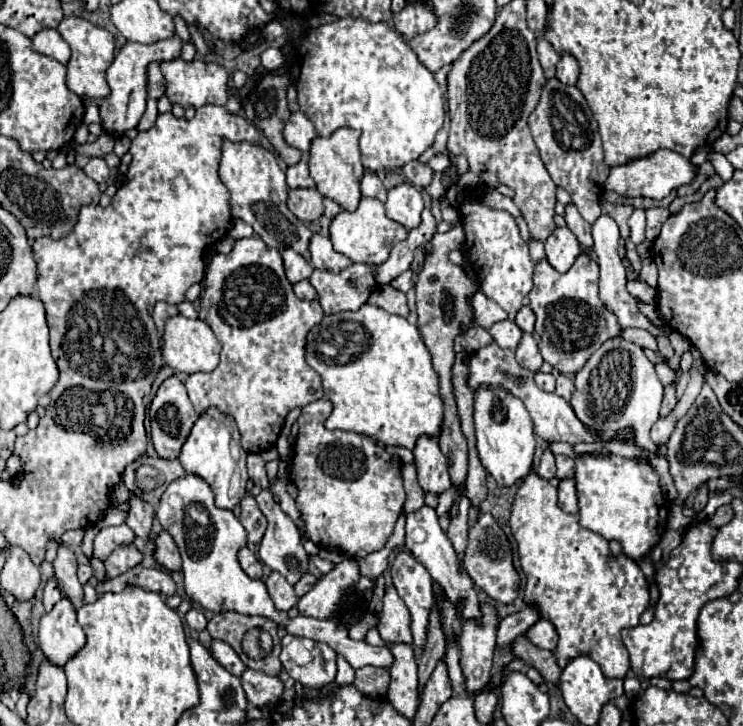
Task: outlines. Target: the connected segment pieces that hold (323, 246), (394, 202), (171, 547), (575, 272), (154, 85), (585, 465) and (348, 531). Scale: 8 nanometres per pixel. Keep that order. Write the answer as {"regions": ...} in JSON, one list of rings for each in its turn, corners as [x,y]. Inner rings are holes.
{"regions":[[[[315,233],[313,239],[311,239],[311,261],[309,263],[315,269],[339,273],[339,271],[343,271],[343,269],[347,269],[351,265],[351,259],[337,253],[333,249],[329,237],[321,237],[319,233]]],[[[401,183],[387,191],[387,217],[401,223],[407,229],[413,229],[421,223],[423,199],[421,191],[411,183]]],[[[163,529],[155,539],[155,551],[153,551],[153,557],[157,559],[159,565],[165,565],[165,569],[169,571],[177,571],[181,569],[181,555],[179,555],[179,549],[173,541],[173,537]]],[[[585,251],[579,253],[579,257],[575,259],[575,263],[571,265],[571,269],[567,273],[559,273],[545,257],[535,265],[535,285],[533,285],[531,293],[529,293],[529,299],[531,299],[529,307],[533,309],[533,313],[537,317],[533,337],[535,337],[535,341],[537,341],[539,349],[541,349],[543,359],[547,363],[551,363],[553,367],[557,367],[563,375],[577,373],[585,365],[585,361],[601,347],[601,343],[605,343],[611,337],[617,337],[619,331],[621,331],[619,325],[617,325],[615,315],[611,315],[603,307],[603,303],[599,299],[597,279],[599,279],[597,261],[589,253],[585,253]]],[[[153,61],[151,65],[147,65],[147,95],[153,99],[159,99],[163,97],[163,93],[165,93],[165,81],[163,81],[159,63]]],[[[581,455],[575,463],[575,483],[577,483],[577,497],[579,497],[579,523],[585,529],[605,537],[607,541],[611,539],[619,541],[623,547],[623,553],[631,559],[639,559],[647,555],[659,543],[667,527],[669,501],[663,495],[659,487],[659,477],[651,465],[635,463],[633,459],[625,459],[617,455],[609,455],[609,457]]],[[[327,397],[303,407],[301,417],[297,419],[299,435],[295,441],[295,457],[291,461],[289,477],[299,489],[295,501],[301,519],[305,523],[305,535],[323,549],[337,549],[347,557],[361,559],[369,553],[379,551],[387,543],[389,535],[393,533],[397,517],[401,515],[401,507],[405,503],[405,489],[401,477],[403,461],[397,455],[389,455],[385,447],[377,445],[373,439],[365,435],[325,429],[323,421],[329,415],[329,409],[331,409],[331,401]],[[341,455],[367,455],[367,459],[359,459],[359,463],[349,467],[343,483],[341,483]]]]}

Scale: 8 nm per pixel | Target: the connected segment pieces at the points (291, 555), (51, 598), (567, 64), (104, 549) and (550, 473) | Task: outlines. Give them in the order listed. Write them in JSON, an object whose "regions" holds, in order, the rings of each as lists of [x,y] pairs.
{"regions":[[[[263,489],[257,495],[257,503],[259,503],[259,509],[263,511],[263,515],[267,517],[267,523],[269,523],[267,531],[263,535],[263,541],[259,543],[259,559],[267,567],[271,567],[273,571],[279,571],[291,585],[295,585],[307,573],[307,563],[309,563],[309,555],[301,545],[299,531],[297,531],[295,523],[289,519],[289,515],[281,511],[279,503],[275,501],[275,497],[273,497],[273,493],[269,489]]],[[[49,579],[45,583],[45,611],[51,611],[53,605],[57,601],[61,601],[61,597],[63,597],[63,593],[59,589],[59,581],[57,579]]],[[[561,53],[561,59],[557,63],[557,79],[565,85],[575,85],[577,77],[579,77],[579,65],[575,57],[571,57],[569,53]]],[[[125,523],[117,525],[117,527],[103,527],[103,529],[99,529],[99,533],[93,539],[93,555],[97,559],[105,561],[117,545],[131,543],[133,537],[135,537],[135,533],[131,533],[131,529]]],[[[547,449],[545,453],[543,453],[543,457],[541,457],[541,465],[539,465],[539,469],[537,469],[537,475],[541,477],[541,479],[553,479],[555,477],[555,457],[553,457],[553,453]]]]}

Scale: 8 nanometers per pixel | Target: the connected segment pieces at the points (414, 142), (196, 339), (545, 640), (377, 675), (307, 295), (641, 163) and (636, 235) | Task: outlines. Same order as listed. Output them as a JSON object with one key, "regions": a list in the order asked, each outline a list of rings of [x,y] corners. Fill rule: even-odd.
{"regions":[[[[345,17],[325,23],[311,31],[299,47],[297,73],[293,73],[299,107],[313,121],[321,137],[329,137],[339,127],[361,131],[363,167],[371,171],[391,171],[417,159],[433,145],[445,119],[445,93],[435,75],[421,65],[411,47],[387,23],[369,23],[365,19]]],[[[175,315],[167,319],[165,333],[163,333],[163,359],[165,363],[179,373],[199,373],[199,371],[213,371],[219,365],[219,351],[221,345],[211,331],[211,327],[201,319],[187,319],[183,315]]],[[[539,619],[539,621],[527,631],[527,635],[529,635],[531,643],[535,643],[537,647],[541,647],[541,649],[551,649],[551,651],[557,647],[557,641],[559,641],[559,635],[557,635],[553,623],[547,621],[547,619]]],[[[361,667],[357,669],[353,687],[357,691],[361,691],[367,697],[383,697],[387,693],[389,687],[389,671],[387,669],[379,669],[379,667]]],[[[305,279],[305,281],[295,283],[295,285],[293,285],[293,289],[295,289],[295,295],[297,295],[299,299],[307,299],[307,301],[311,301],[311,299],[315,299],[315,297],[317,297],[315,287],[313,287],[307,279]]],[[[659,149],[653,155],[629,161],[619,167],[611,167],[611,173],[605,181],[607,191],[615,191],[623,197],[649,197],[649,199],[663,199],[681,185],[689,185],[699,173],[699,167],[691,163],[691,159],[679,155],[677,151]]],[[[635,209],[629,219],[629,225],[631,225],[631,239],[639,245],[645,239],[645,211]]]]}

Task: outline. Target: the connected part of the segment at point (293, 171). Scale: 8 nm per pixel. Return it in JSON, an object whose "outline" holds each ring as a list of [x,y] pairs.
{"outline":[[[301,159],[297,165],[287,167],[287,185],[293,187],[315,187],[315,181],[309,175],[307,159]]]}

